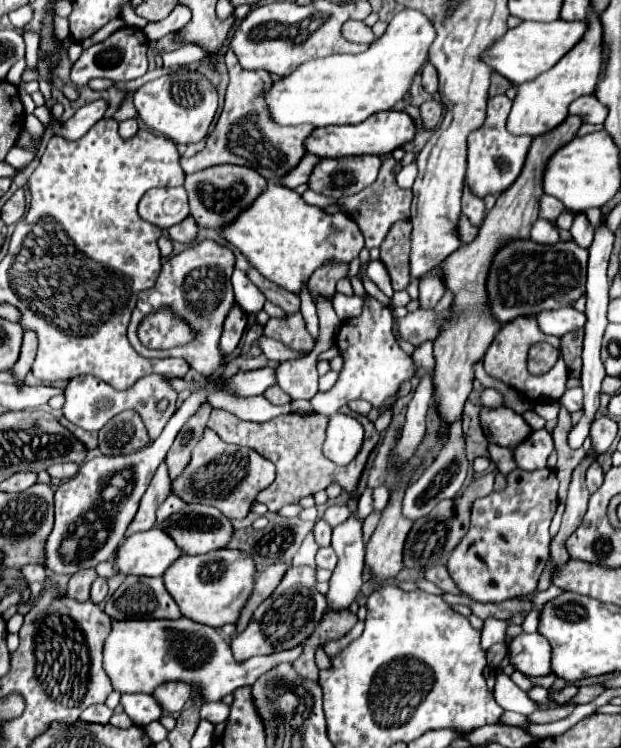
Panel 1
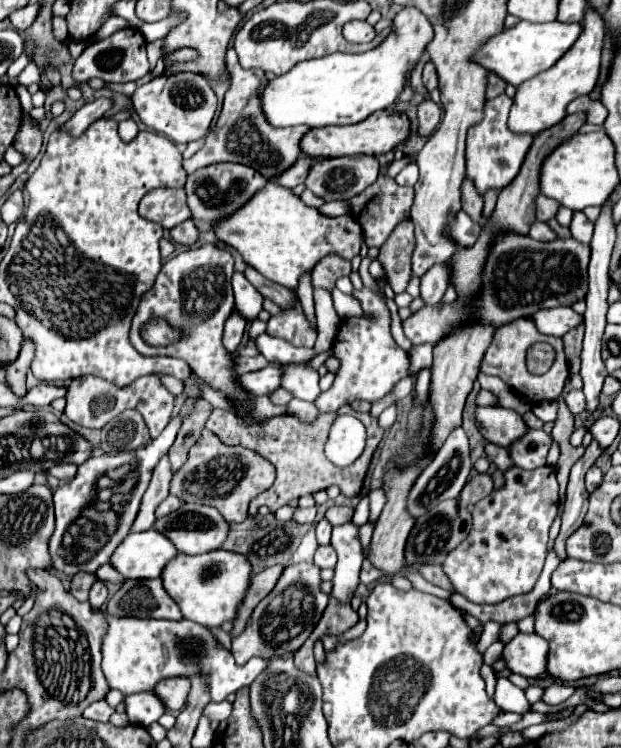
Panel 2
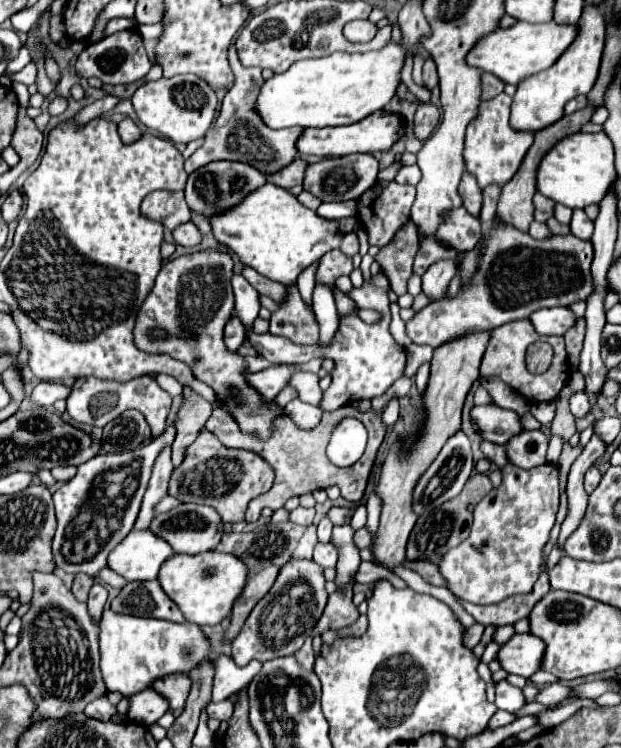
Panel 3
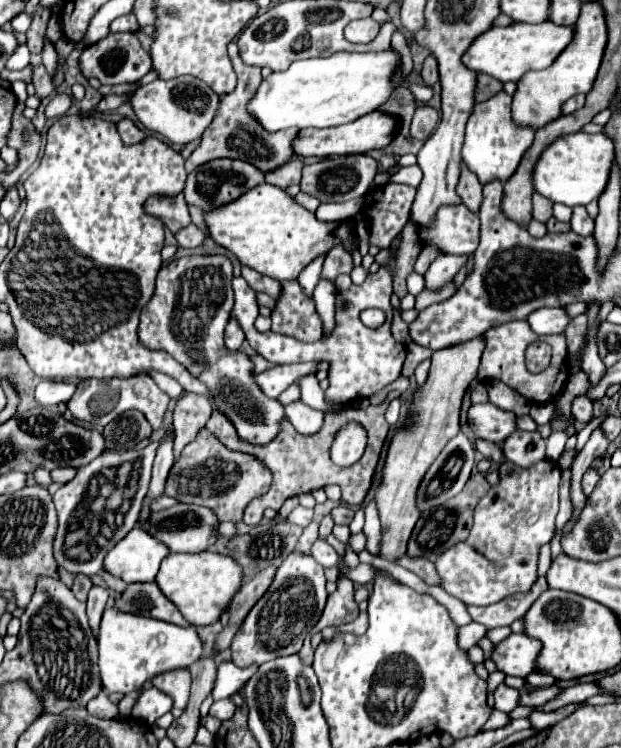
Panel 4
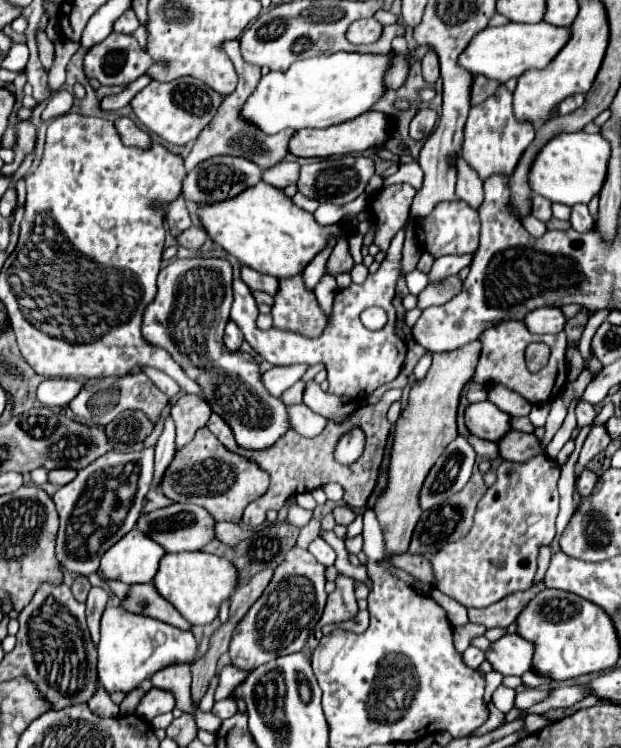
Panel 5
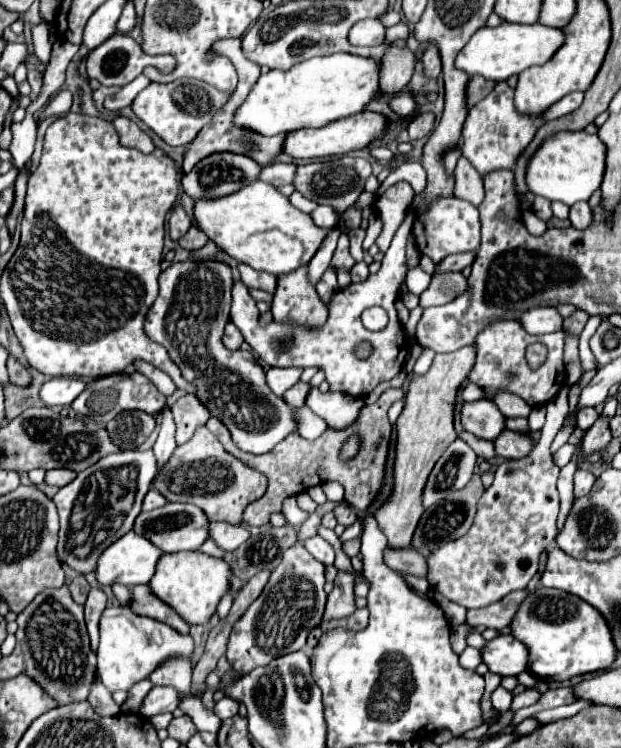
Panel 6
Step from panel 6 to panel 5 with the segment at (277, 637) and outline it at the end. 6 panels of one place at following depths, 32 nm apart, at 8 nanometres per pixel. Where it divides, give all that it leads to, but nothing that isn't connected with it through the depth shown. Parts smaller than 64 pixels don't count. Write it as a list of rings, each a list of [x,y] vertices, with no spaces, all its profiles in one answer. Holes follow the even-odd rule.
[[[300,546],[288,550],[284,562],[274,570],[274,576],[262,596],[250,606],[232,634],[228,648],[232,666],[238,670],[254,670],[278,656],[300,652],[324,612],[324,584],[324,566],[316,562],[308,550]]]

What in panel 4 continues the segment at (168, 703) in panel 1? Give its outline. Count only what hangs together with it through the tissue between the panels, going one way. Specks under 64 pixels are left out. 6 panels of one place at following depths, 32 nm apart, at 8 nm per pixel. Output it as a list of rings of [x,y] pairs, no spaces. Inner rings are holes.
[[[174,668],[170,672],[162,672],[152,678],[152,684],[172,696],[174,708],[186,710],[188,696],[190,696],[190,672],[188,668]]]

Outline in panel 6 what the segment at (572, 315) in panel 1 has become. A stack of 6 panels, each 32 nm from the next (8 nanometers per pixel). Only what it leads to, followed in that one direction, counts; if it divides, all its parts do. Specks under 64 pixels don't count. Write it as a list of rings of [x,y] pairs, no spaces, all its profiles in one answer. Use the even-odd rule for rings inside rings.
[[[550,306],[530,308],[518,318],[518,322],[530,334],[548,334],[548,332],[562,330],[562,316],[556,312],[556,308],[550,308]]]

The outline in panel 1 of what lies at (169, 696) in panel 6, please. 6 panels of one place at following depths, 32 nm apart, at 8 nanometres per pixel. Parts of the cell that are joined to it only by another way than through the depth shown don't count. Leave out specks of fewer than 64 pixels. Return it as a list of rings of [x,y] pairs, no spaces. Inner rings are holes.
[[[124,694],[120,702],[130,720],[138,726],[148,726],[164,714],[164,710],[152,694]]]

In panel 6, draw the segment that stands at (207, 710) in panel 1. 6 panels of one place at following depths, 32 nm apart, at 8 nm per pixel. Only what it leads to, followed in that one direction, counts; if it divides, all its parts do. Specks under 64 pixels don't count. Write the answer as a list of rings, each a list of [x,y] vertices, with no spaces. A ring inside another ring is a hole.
[[[222,698],[220,702],[216,702],[214,712],[216,712],[216,716],[220,716],[222,720],[226,720],[226,718],[236,716],[236,714],[238,714],[238,708],[240,708],[240,702],[236,702],[236,700],[232,700],[232,698]]]

